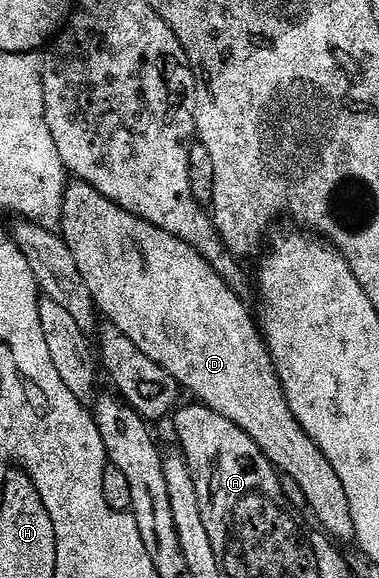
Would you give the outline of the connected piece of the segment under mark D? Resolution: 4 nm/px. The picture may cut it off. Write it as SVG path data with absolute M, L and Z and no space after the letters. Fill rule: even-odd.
M76 180L71 184L73 186L69 185L62 194L64 203L60 206L59 229L65 245L74 256L74 264L78 266L86 288L96 301L97 311L105 314L108 317L105 319L121 330L154 364L161 366L177 386L187 393L189 390L197 403L218 412L218 416L226 416L226 420L250 436L250 440L254 440L254 444L272 461L277 471L285 479L292 478L293 484L304 493L313 516L320 521L319 529L329 539L337 543L351 543L356 533L342 482L317 449L316 442L306 436L290 412L288 402L284 399L284 390L280 387L280 378L272 367L268 346L264 343L253 311L251 314L244 307L245 299L235 294L216 275L212 266L185 242L118 208L85 182Z

